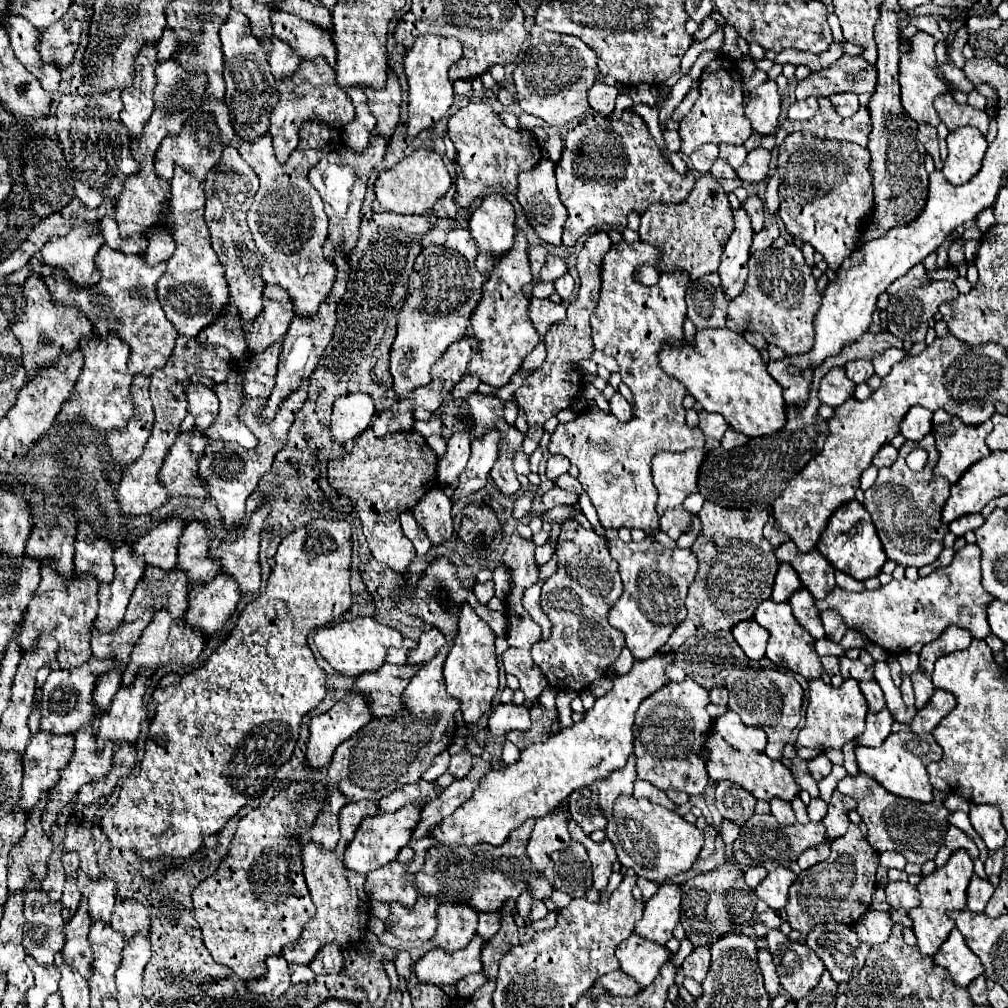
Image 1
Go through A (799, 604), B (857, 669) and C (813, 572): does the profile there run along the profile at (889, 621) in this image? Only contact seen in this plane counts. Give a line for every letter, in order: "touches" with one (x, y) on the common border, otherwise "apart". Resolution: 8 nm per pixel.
A: touches (816, 606)
B: apart
C: touches (826, 596)

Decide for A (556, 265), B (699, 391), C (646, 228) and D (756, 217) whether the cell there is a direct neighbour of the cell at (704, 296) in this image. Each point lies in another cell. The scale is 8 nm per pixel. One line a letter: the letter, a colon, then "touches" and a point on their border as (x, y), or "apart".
A: apart
B: touches (710, 328)
C: touches (702, 276)
D: apart

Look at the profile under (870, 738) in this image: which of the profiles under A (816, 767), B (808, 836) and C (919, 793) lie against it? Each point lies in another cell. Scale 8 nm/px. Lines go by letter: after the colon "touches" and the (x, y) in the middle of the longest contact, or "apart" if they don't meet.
A: apart
B: apart
C: touches (875, 745)

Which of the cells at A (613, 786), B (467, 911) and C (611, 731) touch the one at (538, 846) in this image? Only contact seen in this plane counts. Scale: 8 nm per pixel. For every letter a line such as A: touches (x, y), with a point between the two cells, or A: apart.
A: apart
B: apart
C: touches (545, 815)

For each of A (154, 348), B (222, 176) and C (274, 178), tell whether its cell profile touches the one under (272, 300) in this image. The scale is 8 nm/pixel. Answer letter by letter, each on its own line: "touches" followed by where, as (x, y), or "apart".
A: apart
B: touches (261, 310)
C: touches (287, 292)

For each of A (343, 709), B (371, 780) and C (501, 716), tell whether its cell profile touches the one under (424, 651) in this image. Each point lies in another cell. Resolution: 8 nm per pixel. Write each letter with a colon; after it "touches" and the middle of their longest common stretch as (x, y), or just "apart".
A: apart
B: touches (436, 654)
C: apart

